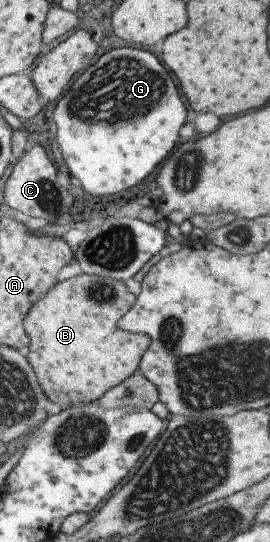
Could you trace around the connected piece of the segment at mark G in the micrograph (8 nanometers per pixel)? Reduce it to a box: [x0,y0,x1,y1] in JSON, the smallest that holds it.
[53,48,187,196]

